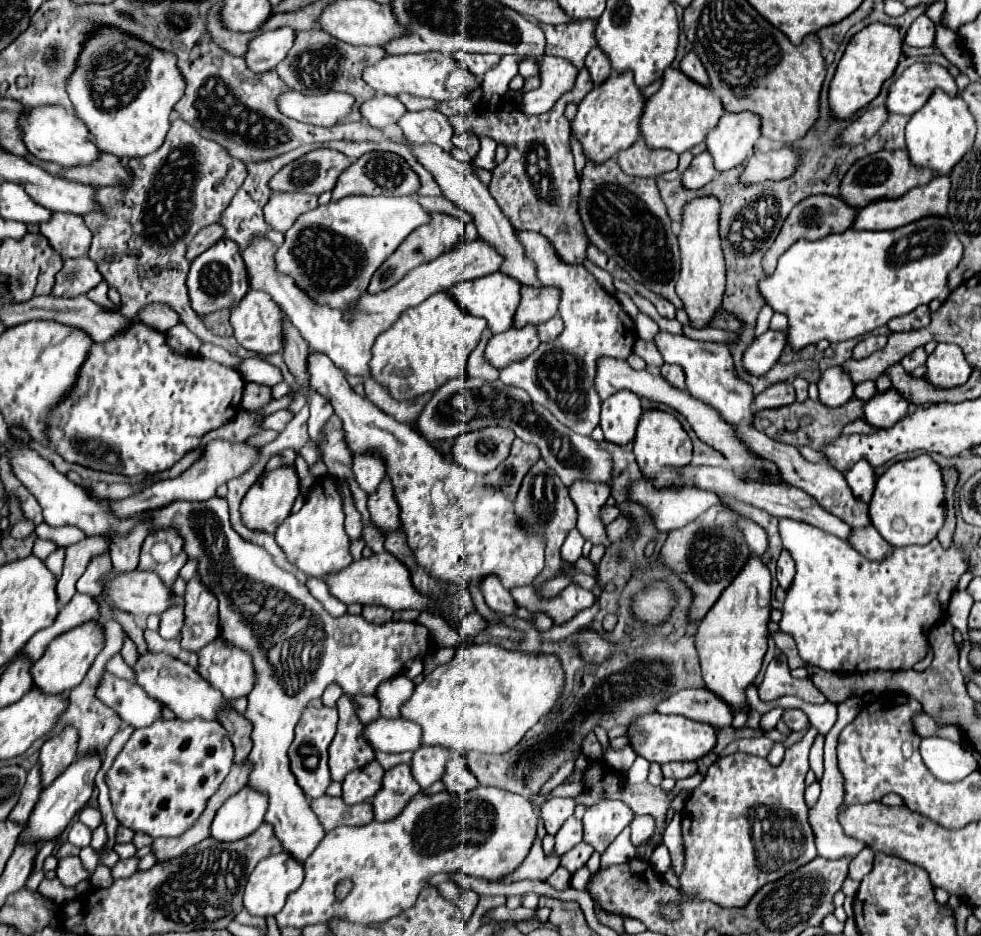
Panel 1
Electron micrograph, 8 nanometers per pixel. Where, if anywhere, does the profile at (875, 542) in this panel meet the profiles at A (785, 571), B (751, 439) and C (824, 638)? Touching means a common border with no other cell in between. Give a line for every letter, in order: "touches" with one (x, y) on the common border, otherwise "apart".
A: apart
B: touches (861, 528)
C: touches (867, 557)

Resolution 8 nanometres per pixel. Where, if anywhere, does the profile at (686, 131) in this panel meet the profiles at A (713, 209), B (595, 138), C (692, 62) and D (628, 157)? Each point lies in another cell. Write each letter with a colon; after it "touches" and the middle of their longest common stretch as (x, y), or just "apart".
A: apart
B: touches (640, 118)
C: touches (692, 79)
D: touches (658, 148)

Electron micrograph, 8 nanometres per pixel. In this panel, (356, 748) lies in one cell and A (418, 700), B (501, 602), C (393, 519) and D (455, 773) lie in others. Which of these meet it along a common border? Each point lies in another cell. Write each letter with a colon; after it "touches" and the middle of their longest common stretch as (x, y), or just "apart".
A: apart
B: apart
C: apart
D: apart

